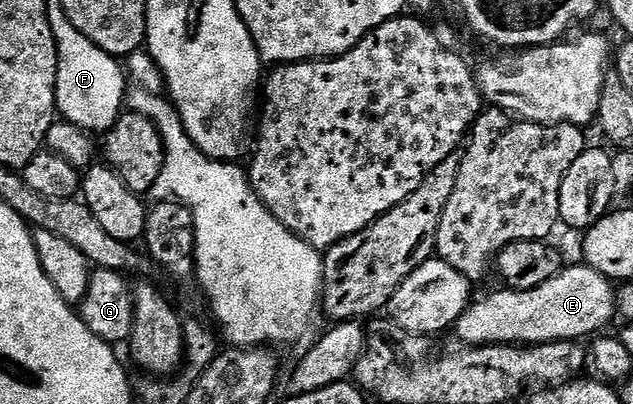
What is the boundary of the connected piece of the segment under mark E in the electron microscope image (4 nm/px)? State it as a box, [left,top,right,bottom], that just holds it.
[458,265,616,347]

